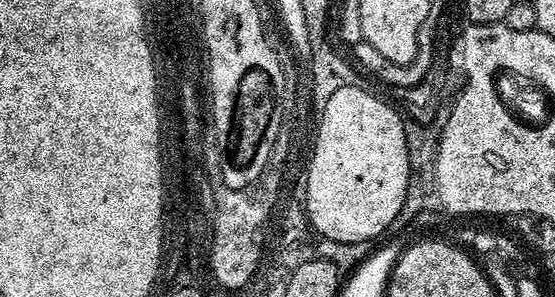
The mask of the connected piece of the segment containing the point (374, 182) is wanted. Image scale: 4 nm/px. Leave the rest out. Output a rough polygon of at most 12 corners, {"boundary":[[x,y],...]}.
{"boundary":[[324,98],[303,186],[324,239],[381,237],[407,195],[403,117]]}

